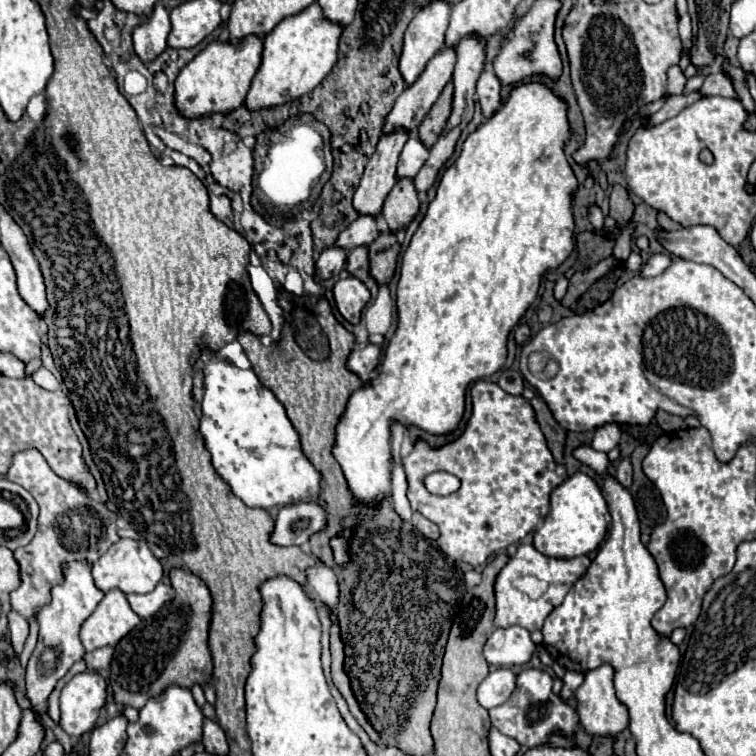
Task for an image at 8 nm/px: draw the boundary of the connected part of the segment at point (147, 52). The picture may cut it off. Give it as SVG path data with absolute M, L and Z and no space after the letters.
M158 2L152 14L134 28L134 34L132 34L134 52L144 62L154 60L168 48L166 44L168 34L170 34L170 16L168 16L168 10Z

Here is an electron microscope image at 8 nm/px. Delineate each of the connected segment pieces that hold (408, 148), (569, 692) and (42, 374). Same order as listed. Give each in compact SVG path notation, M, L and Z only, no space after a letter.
M410 138L410 142L406 142L400 160L398 160L398 178L414 178L418 174L418 170L424 166L424 162L428 160L430 150L420 142L420 138Z
M572 670L566 672L566 676L564 676L564 688L560 692L560 698L562 700L572 698L574 692L576 692L576 688L580 686L580 682L582 682L582 674L580 672L572 672Z
M40 368L36 374L34 374L34 380L38 386L46 388L46 390L60 390L60 382L54 378L54 374L46 368Z

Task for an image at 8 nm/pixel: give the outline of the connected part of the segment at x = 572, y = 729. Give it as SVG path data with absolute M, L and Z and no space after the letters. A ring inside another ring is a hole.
M528 668L522 670L516 678L516 688L510 694L510 698L490 710L490 720L492 726L498 726L506 736L512 736L518 740L520 746L524 748L534 748L540 744L554 744L554 746L572 746L574 734L578 728L578 716L572 706L562 702L554 692L552 692L552 676L544 670ZM556 730L564 730L566 736L556 736Z

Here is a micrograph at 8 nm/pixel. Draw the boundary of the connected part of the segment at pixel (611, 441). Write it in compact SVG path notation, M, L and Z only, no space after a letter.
M606 424L596 430L592 448L598 452L610 452L620 442L620 428L616 424Z

